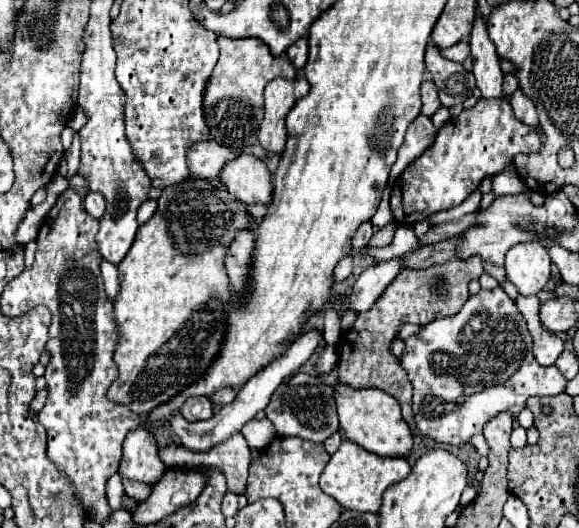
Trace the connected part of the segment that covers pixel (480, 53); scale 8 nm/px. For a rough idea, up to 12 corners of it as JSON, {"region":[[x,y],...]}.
{"region":[[481,18],[469,46],[483,100],[503,98],[499,54]]}

